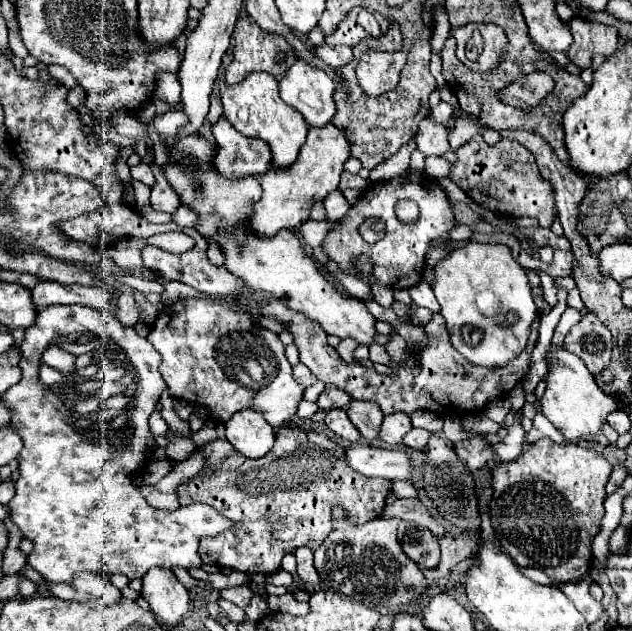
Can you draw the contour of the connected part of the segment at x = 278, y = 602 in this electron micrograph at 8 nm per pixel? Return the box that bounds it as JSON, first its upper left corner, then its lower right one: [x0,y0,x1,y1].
[268,591,310,615]

